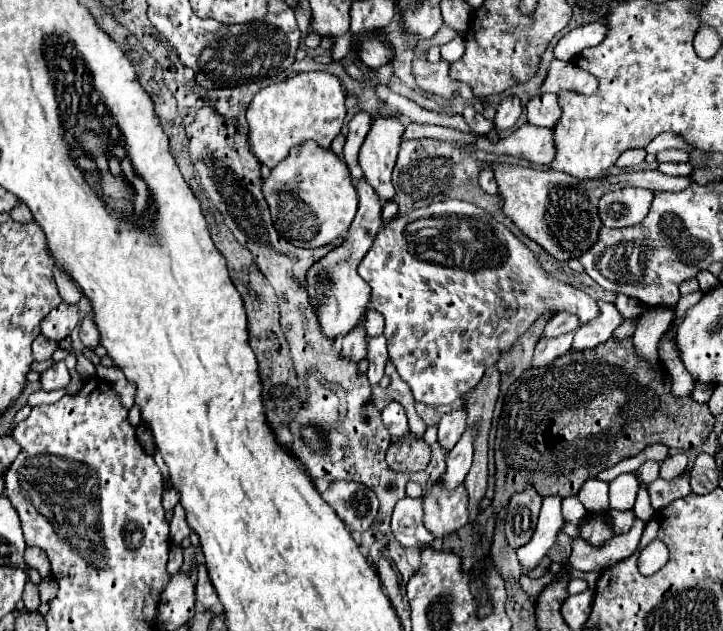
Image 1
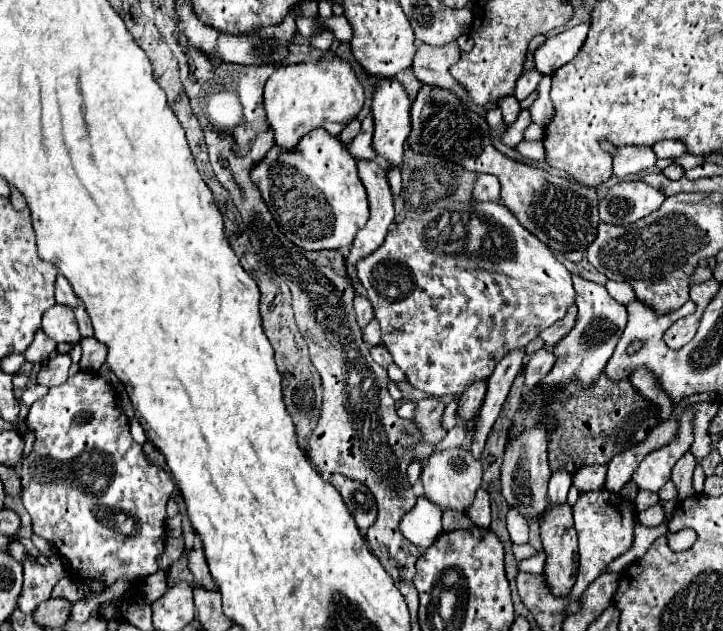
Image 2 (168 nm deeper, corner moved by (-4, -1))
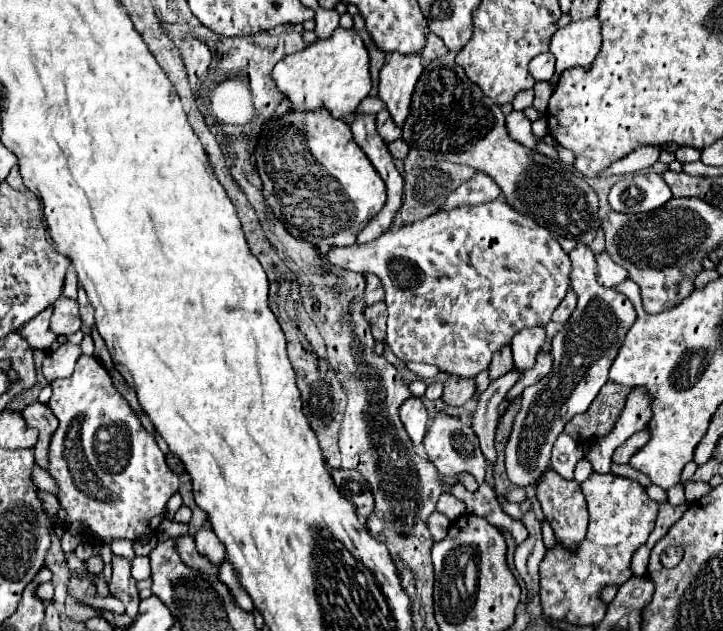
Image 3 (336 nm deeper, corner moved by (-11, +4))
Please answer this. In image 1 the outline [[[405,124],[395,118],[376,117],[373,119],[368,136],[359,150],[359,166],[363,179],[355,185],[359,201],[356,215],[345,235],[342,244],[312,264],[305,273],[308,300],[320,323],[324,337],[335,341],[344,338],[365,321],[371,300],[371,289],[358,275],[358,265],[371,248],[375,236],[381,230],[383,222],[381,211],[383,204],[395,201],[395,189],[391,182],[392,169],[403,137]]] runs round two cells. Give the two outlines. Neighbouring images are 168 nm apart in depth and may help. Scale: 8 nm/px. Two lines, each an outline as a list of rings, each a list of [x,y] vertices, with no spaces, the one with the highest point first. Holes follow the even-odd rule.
[[[376,117],[359,150],[363,180],[372,186],[382,205],[396,199],[391,175],[404,129],[405,124],[398,119]]]
[[[360,179],[355,189],[359,197],[358,208],[342,244],[312,264],[305,273],[308,300],[317,314],[320,331],[324,337],[333,341],[336,338],[344,338],[360,322],[365,321],[367,309],[370,308],[371,289],[358,275],[357,268],[383,225],[381,220],[383,205],[372,186],[367,184],[366,180]]]

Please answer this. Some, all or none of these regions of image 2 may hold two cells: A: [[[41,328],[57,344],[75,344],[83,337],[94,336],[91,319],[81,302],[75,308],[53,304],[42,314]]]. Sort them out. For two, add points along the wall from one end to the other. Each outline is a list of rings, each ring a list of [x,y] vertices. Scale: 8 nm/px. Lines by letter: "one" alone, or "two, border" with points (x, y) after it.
A: two, border (73, 308), (73, 315), (79, 334), (82, 337)

